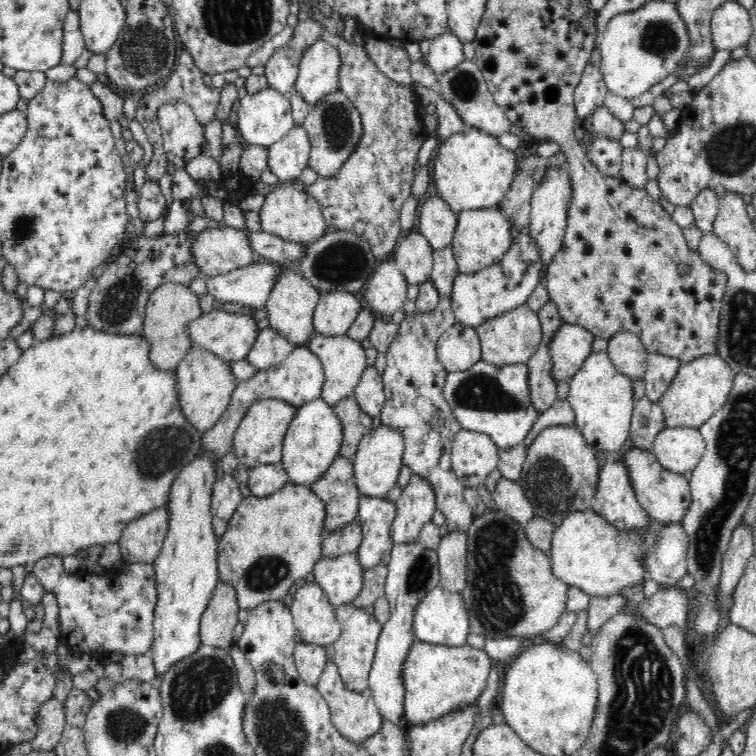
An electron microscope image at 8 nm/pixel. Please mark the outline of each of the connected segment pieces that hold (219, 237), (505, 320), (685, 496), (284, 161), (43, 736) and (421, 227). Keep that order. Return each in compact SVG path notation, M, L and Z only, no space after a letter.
M222 227L203 229L192 246L194 263L202 277L216 277L232 269L246 268L258 256L249 244L248 229Z
M525 305L488 320L475 331L481 342L481 359L496 366L525 363L538 350L543 336L538 314Z
M636 446L628 449L623 456L623 463L628 469L628 476L638 502L651 518L665 524L665 527L683 524L683 518L691 501L689 481L683 474L666 470L650 449Z
M295 124L284 138L267 147L268 169L280 182L295 180L308 167L310 149L303 125Z
M54 697L38 708L36 736L31 741L36 751L51 752L62 739L66 725L64 704Z
M439 195L422 199L422 207L415 228L435 250L451 246L457 225L454 212Z

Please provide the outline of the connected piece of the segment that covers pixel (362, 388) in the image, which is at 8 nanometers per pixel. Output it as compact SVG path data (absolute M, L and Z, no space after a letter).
M367 366L364 369L352 397L372 418L381 413L385 403L384 382L383 376L374 366Z

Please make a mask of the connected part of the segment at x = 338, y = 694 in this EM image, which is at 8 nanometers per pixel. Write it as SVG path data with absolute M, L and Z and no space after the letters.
M333 661L328 662L324 667L316 687L329 706L333 726L350 743L354 745L363 744L381 730L383 720L371 690L368 688L359 693L350 690L341 679L336 663Z

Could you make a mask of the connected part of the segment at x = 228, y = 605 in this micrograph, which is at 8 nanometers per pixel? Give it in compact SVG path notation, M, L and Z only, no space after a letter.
M218 582L200 617L201 644L220 649L230 648L233 645L234 626L239 622L238 610L233 586Z

